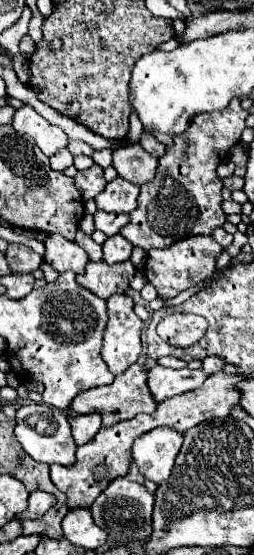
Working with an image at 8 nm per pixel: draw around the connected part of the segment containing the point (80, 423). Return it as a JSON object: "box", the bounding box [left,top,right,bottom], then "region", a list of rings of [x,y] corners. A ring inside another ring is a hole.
{"box":[70,412,102,446],"region":[[[96,412],[70,418],[72,434],[74,434],[76,444],[78,444],[78,446],[82,446],[82,444],[90,442],[90,440],[98,434],[98,430],[102,428],[102,424],[100,424],[100,422],[102,422],[102,418],[100,418],[100,414],[96,414]]]}

